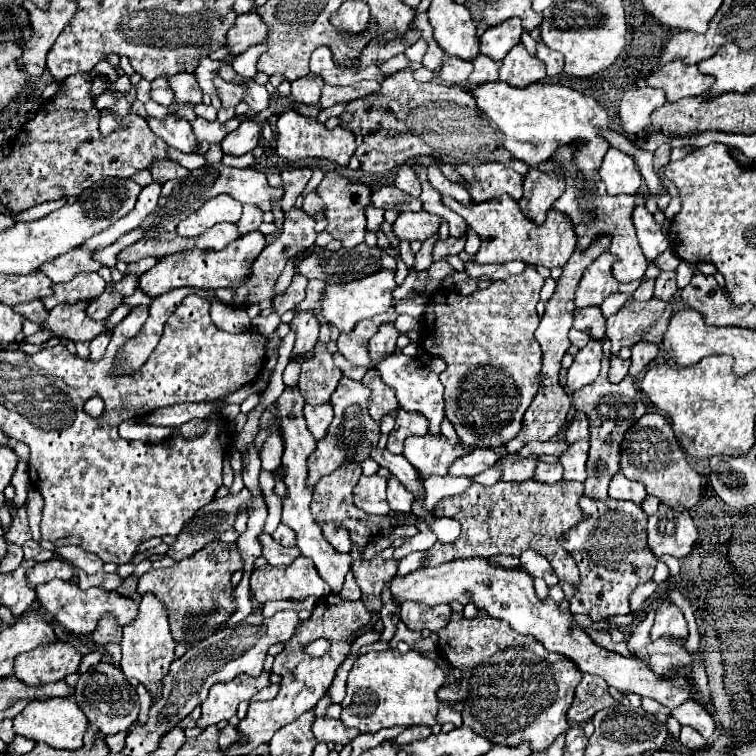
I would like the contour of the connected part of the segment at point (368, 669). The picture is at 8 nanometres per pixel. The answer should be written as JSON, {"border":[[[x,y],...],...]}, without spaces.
{"border":[[[397,649],[361,655],[347,679],[347,695],[341,703],[341,723],[357,727],[361,733],[377,733],[385,727],[429,725],[437,721],[437,689],[445,683],[445,671],[417,651],[401,655]]]}

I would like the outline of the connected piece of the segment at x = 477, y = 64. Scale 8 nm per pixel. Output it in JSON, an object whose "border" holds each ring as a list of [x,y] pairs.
{"border":[[[479,55],[475,61],[473,61],[473,73],[469,75],[467,83],[471,87],[477,87],[477,85],[485,85],[485,83],[493,83],[497,81],[497,71],[499,71],[499,61],[491,61],[489,57],[485,55]]]}

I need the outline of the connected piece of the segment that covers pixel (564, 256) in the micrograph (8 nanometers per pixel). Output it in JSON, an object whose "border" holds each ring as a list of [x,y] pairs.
{"border":[[[441,195],[441,203],[455,213],[459,213],[467,225],[479,235],[481,247],[475,255],[475,263],[507,263],[507,261],[523,261],[527,265],[543,265],[543,267],[563,267],[575,247],[575,233],[571,229],[571,221],[561,217],[551,209],[547,213],[547,221],[541,227],[531,225],[519,211],[519,203],[511,197],[501,197],[499,201],[485,201],[483,205],[465,207],[463,203],[455,201],[451,195]]]}

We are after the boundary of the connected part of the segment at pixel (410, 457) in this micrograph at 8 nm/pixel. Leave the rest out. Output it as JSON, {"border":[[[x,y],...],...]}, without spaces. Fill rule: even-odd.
{"border":[[[429,433],[423,437],[407,437],[403,451],[405,459],[417,469],[421,481],[429,475],[445,477],[451,463],[463,453],[463,445],[451,445],[443,435],[431,437]]]}

